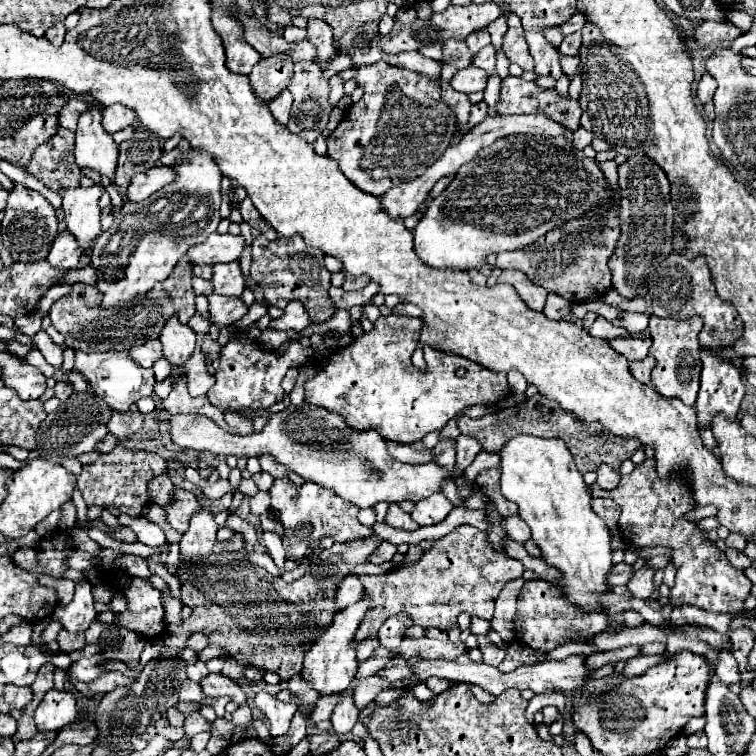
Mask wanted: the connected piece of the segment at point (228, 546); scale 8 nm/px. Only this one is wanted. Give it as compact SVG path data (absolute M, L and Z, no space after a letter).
M234 533L222 547L220 547L220 545L214 547L216 553L218 553L220 549L226 549L226 551L242 551L242 549L244 549L244 537L242 537L242 533Z

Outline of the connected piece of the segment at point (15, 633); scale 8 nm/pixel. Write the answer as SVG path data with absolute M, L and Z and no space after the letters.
M22 621L20 625L12 627L2 635L2 643L14 643L14 645L28 645L32 641L32 623Z

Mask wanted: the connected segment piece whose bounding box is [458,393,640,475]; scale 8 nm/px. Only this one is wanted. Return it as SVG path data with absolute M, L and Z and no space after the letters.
M540 393L530 397L522 405L514 405L514 407L490 413L482 419L470 419L466 415L460 415L458 425L460 425L462 435L476 437L482 443L482 449L492 451L492 453L500 453L502 445L506 445L506 441L510 441L510 437L516 437L520 433L538 435L538 437L560 437L566 443L566 447L570 449L572 457L576 459L576 467L582 475L588 471L596 471L604 463L610 469L620 471L622 461L630 459L634 455L634 451L640 449L638 441L614 437L612 433L606 433L606 429L602 429L602 425L582 425L582 421L578 421L578 417L562 411L562 407L556 401L550 401L550 399L542 397Z

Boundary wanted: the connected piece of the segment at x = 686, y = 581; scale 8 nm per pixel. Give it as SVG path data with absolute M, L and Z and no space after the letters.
M646 459L630 475L622 475L616 489L606 491L598 483L592 485L592 497L610 497L620 505L620 531L636 547L646 545L666 545L672 547L672 563L676 571L676 585L670 591L672 605L698 605L706 611L720 613L740 613L744 611L744 601L750 595L752 583L746 579L742 569L732 567L724 553L708 539L696 523L686 519L686 513L694 507L694 497L686 489L686 477L658 477L654 459Z

